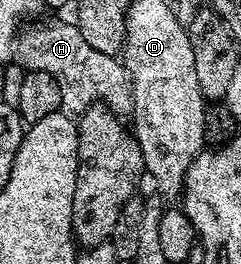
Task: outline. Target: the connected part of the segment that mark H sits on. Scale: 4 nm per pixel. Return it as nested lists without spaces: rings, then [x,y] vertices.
[[[56,21],[40,23],[18,35],[18,59],[30,71],[50,73],[62,92],[62,109],[72,115],[80,115],[100,102],[117,115],[124,117],[132,111],[132,88],[123,62],[113,55],[92,48],[82,36],[75,22]]]

